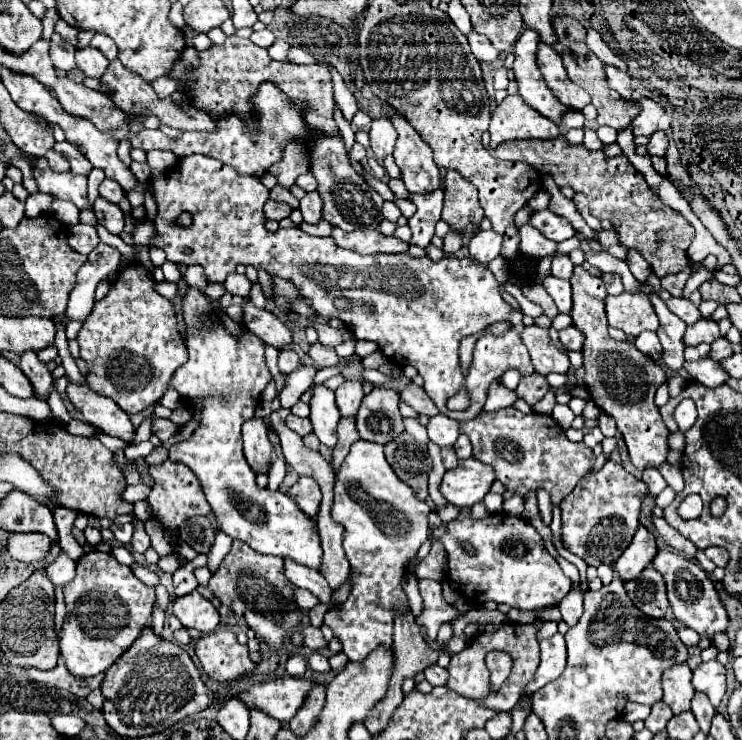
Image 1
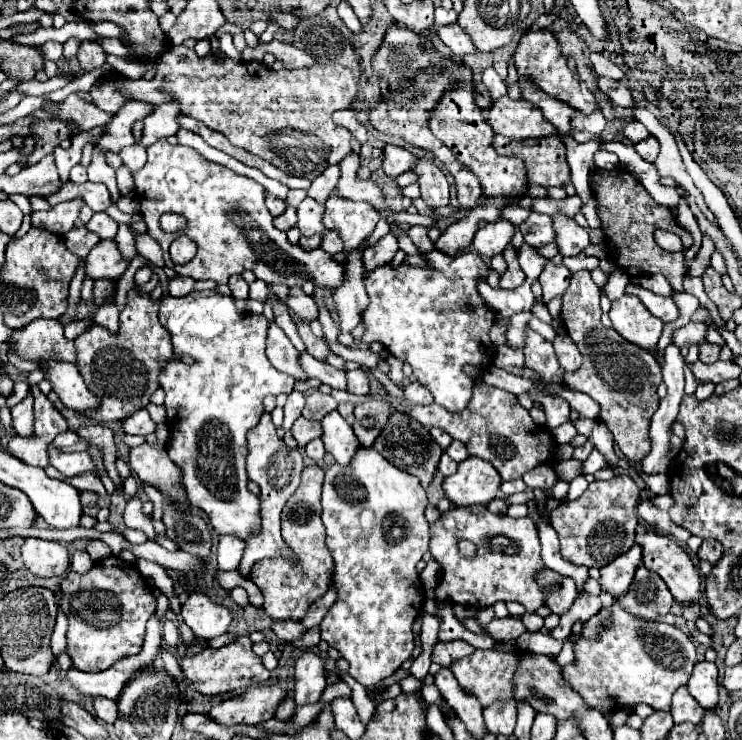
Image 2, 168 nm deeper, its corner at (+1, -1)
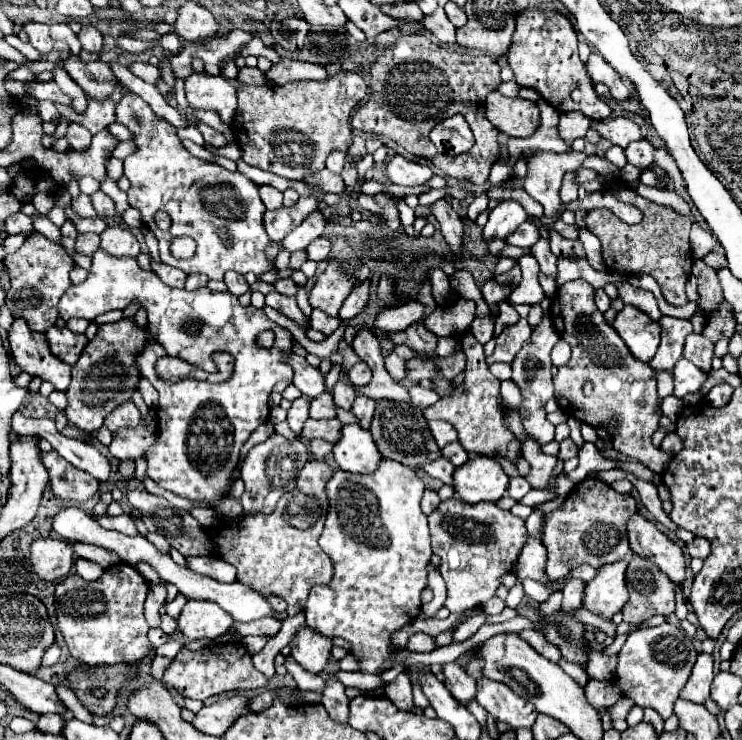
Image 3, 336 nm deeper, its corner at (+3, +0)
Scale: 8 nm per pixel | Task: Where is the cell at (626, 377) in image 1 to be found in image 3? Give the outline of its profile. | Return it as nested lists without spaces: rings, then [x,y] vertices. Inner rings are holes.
[[[572,280],[558,288],[552,300],[550,318],[558,334],[572,348],[570,362],[566,366],[560,366],[552,378],[558,406],[566,412],[566,416],[576,418],[594,428],[602,426],[612,416],[620,416],[622,424],[618,436],[614,436],[612,440],[614,450],[632,460],[642,462],[656,474],[664,474],[670,456],[652,444],[652,434],[658,430],[656,426],[662,416],[662,412],[658,410],[656,372],[630,354],[624,340],[596,308],[594,288],[586,280]],[[584,382],[592,382],[590,396],[582,392]]]

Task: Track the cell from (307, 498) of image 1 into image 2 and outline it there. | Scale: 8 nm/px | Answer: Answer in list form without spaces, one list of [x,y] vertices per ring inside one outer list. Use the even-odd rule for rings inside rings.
[[[318,465],[306,467],[302,471],[300,487],[294,491],[294,495],[288,499],[282,511],[282,537],[286,545],[296,553],[298,565],[292,565],[288,559],[282,559],[282,557],[262,559],[254,563],[252,581],[260,587],[264,595],[264,607],[262,607],[264,613],[274,621],[286,621],[286,619],[300,621],[308,613],[308,607],[320,595],[324,595],[330,585],[334,561],[326,547],[324,525],[320,519],[322,517],[322,505],[320,505],[322,481],[324,481],[324,471]]]

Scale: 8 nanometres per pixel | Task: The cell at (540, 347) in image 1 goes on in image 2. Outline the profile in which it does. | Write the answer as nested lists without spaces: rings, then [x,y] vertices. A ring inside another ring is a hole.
[[[530,327],[526,329],[526,345],[524,345],[524,367],[530,367],[534,371],[538,371],[544,381],[542,385],[548,385],[560,371],[560,363],[558,357],[554,353],[554,347],[550,341],[546,341],[542,335],[538,335],[536,331],[532,331]]]

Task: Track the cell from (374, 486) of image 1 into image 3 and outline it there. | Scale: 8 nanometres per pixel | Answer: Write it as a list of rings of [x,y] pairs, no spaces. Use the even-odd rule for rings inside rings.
[[[382,460],[372,474],[338,470],[328,480],[326,494],[330,498],[330,510],[318,544],[332,560],[334,576],[330,584],[312,586],[304,608],[306,624],[324,636],[352,642],[352,654],[360,662],[360,672],[380,674],[380,666],[394,654],[394,650],[390,650],[390,634],[410,624],[420,614],[422,606],[420,592],[426,588],[426,568],[432,558],[428,522],[426,514],[420,510],[424,482],[412,468],[394,460]]]

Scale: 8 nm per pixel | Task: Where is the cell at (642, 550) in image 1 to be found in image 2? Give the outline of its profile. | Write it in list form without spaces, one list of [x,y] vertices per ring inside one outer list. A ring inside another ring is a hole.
[[[634,543],[634,547],[630,547],[630,551],[626,551],[624,555],[616,557],[612,563],[608,563],[600,569],[602,589],[608,591],[610,595],[620,597],[630,587],[634,573],[640,565],[642,565],[642,547],[638,547],[638,543]]]

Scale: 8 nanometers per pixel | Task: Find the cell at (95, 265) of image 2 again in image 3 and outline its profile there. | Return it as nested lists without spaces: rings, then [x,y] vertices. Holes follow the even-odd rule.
[[[108,226],[102,232],[100,240],[102,240],[100,248],[110,252],[112,256],[134,256],[136,258],[140,254],[140,244],[138,244],[136,236],[128,228]]]

